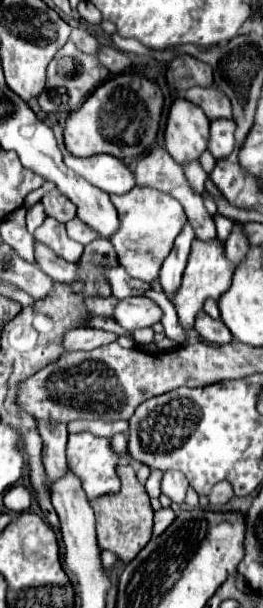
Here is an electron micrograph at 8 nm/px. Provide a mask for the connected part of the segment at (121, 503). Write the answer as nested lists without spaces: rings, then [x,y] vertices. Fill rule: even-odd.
[[[118,465],[116,473],[120,477],[120,491],[118,493],[108,493],[102,497],[96,497],[90,501],[94,513],[96,513],[96,533],[98,533],[98,545],[102,549],[110,549],[122,559],[124,563],[132,561],[140,549],[150,541],[152,537],[152,507],[150,507],[150,497],[144,489],[144,485],[138,483],[136,473],[130,465]]]

